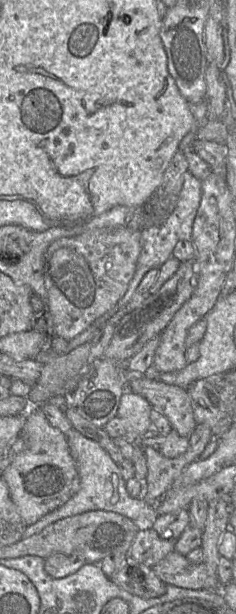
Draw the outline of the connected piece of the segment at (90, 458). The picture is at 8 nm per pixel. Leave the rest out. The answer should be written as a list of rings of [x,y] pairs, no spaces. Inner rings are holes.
[[[71,429],[66,434],[71,456],[73,457],[79,473],[80,485],[78,491],[64,504],[48,512],[34,524],[28,525],[22,539],[40,533],[47,526],[62,519],[90,511],[111,511],[131,519],[139,529],[149,529],[151,521],[156,517],[156,505],[147,503],[143,497],[133,498],[126,490],[126,482],[121,471],[110,455],[100,444],[76,429]]]

